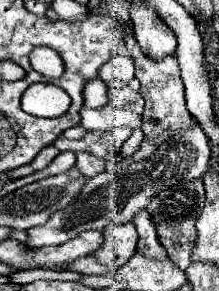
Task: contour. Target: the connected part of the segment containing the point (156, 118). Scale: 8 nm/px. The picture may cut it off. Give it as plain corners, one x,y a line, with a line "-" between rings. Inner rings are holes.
133,34
129,36
123,36
123,46
129,50
129,56
135,64
135,78
141,82
141,96
145,100
145,110
143,110
143,142
139,146
139,150
129,158
129,160
123,160
123,162
113,162
109,164
109,170
111,172
121,172
127,168
127,164
131,162
139,162
139,160
145,160
147,156
151,156
155,152
155,148
167,140
169,136
173,136
177,130
181,128
187,128
193,124
193,118
191,114
187,112
187,106
185,106
185,86
179,78
179,66
177,66
177,58
175,56
165,56
163,60
151,60
149,56
145,56
135,40

